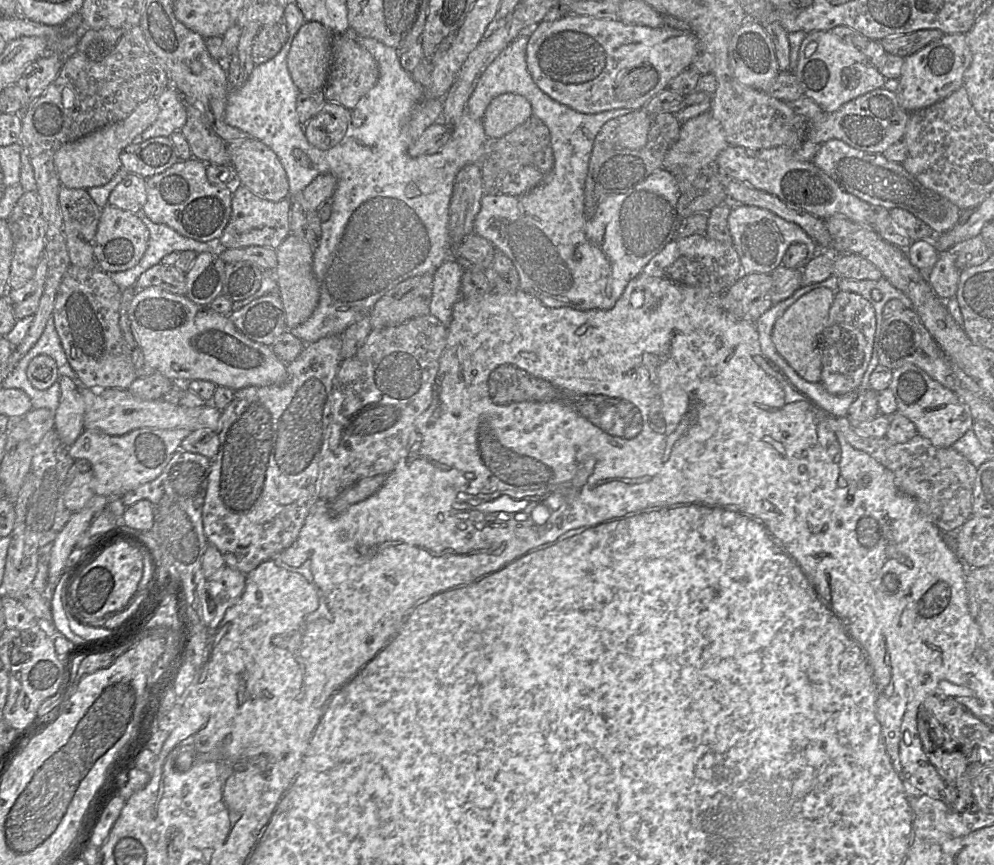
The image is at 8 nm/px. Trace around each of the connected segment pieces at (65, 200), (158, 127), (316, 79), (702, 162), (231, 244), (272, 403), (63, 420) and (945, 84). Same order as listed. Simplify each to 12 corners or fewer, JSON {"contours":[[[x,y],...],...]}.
{"contours":[[[62,185],[59,204],[71,265],[97,267],[102,210],[87,190]],[[173,85],[156,99],[157,119],[132,144],[180,131],[187,118]],[[316,21],[296,33],[287,66],[300,92],[323,91],[333,35]],[[707,111],[681,125],[662,168],[714,167],[728,143]],[[239,183],[222,249],[277,249],[291,201],[272,202]],[[341,336],[234,392],[202,507],[225,565],[290,547],[319,500]],[[60,376],[55,430],[70,447],[85,430],[80,388]],[[966,34],[904,58],[895,94],[908,112],[963,86]]]}

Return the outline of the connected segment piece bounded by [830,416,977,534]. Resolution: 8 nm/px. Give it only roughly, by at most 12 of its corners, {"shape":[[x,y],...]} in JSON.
{"shape":[[831,417],[853,448],[945,534],[972,516],[977,468],[918,433],[864,436]]}

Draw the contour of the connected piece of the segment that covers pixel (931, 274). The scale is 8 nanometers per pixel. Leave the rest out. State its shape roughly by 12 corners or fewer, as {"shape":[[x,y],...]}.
{"shape":[[947,251],[926,273],[943,301],[956,296],[960,270]]}

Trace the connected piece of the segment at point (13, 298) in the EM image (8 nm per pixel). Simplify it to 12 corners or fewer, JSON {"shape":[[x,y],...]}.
{"shape":[[43,256],[33,277],[7,290],[17,320],[36,313],[44,292],[47,260]]}

